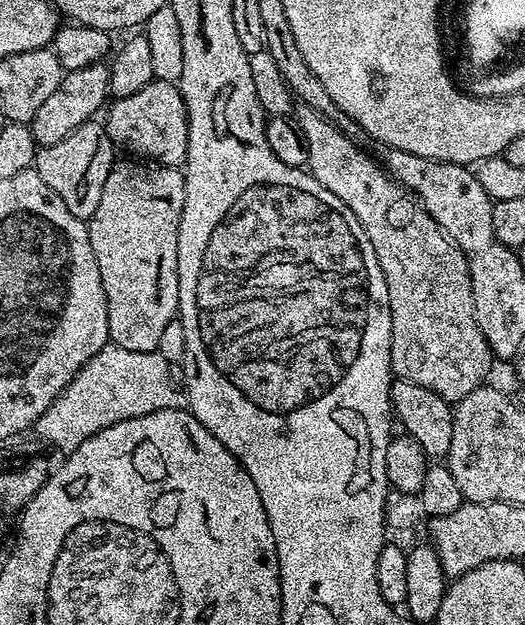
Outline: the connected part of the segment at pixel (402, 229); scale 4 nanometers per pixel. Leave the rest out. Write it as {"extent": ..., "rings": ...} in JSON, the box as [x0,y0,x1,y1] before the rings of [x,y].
{"extent":[297,107,493,403],"rings":[[[306,107],[298,111],[297,120],[307,140],[307,165],[311,176],[321,183],[321,187],[333,191],[333,195],[357,215],[357,223],[361,223],[365,235],[369,235],[369,243],[373,243],[373,255],[377,255],[381,275],[385,275],[391,308],[392,374],[400,381],[429,387],[429,391],[441,395],[449,403],[458,403],[488,380],[487,372],[493,364],[489,343],[485,335],[481,335],[481,327],[477,327],[473,287],[465,255],[443,234],[441,227],[433,223],[415,196],[404,185],[398,185],[382,164],[366,153],[368,150],[364,146],[353,144],[320,113]]]}

